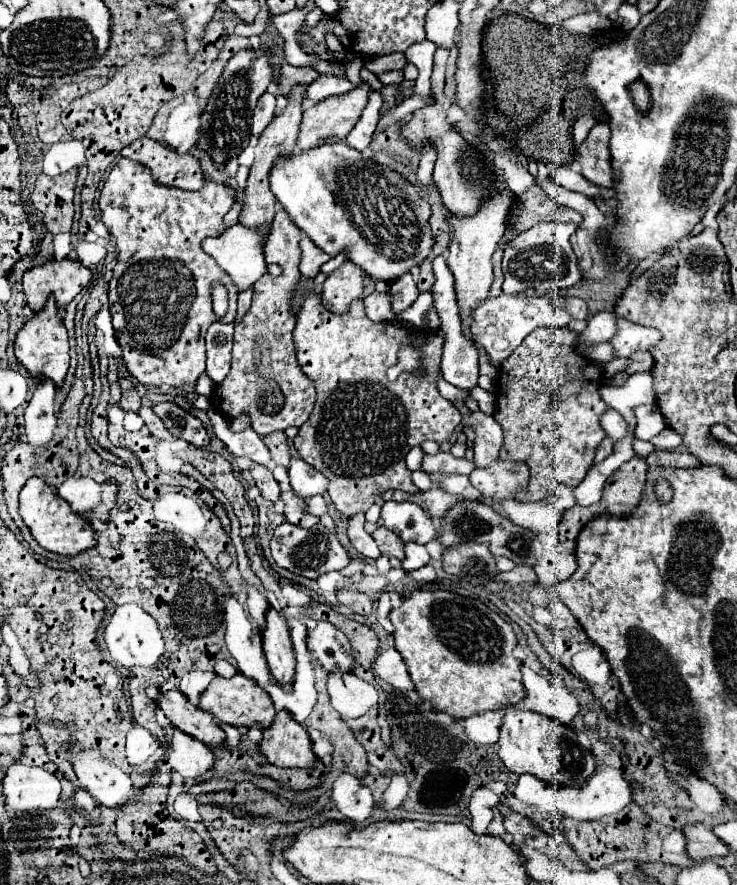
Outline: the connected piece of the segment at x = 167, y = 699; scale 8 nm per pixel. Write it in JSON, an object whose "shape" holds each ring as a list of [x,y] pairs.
{"shape":[[[179,690],[159,692],[157,704],[165,712],[165,716],[173,722],[175,728],[187,732],[189,736],[197,738],[207,746],[223,744],[225,734],[219,728],[219,722],[213,718],[213,714],[205,714],[205,710],[193,706]]]}

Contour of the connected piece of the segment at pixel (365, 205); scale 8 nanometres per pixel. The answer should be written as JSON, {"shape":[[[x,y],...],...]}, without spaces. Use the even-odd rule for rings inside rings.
{"shape":[[[325,142],[313,150],[303,150],[279,158],[269,172],[269,184],[275,198],[283,204],[289,218],[329,256],[347,250],[353,264],[365,270],[375,280],[393,282],[415,264],[421,264],[433,246],[431,228],[427,224],[431,216],[431,206],[423,200],[421,190],[409,184],[401,174],[373,164],[367,156],[343,142]]]}

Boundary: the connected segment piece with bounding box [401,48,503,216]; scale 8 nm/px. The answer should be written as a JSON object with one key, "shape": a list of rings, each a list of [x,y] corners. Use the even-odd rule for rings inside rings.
{"shape":[[[443,48],[435,50],[435,64],[433,64],[433,76],[431,76],[431,88],[433,88],[435,102],[415,110],[411,114],[411,120],[401,124],[401,136],[413,148],[421,148],[425,144],[435,146],[437,162],[433,170],[433,180],[441,192],[443,204],[453,216],[473,216],[477,214],[481,204],[495,192],[495,182],[497,178],[503,178],[503,172],[493,162],[491,164],[485,162],[477,146],[465,140],[463,134],[457,132],[453,124],[447,122],[447,110],[451,108],[451,98],[445,94],[445,70],[447,70],[449,54],[451,50],[443,50]]]}

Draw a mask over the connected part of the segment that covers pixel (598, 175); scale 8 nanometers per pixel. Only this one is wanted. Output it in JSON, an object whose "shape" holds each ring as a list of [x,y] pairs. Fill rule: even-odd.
{"shape":[[[599,122],[591,128],[589,136],[577,150],[577,160],[583,166],[583,176],[601,186],[601,188],[613,188],[615,186],[615,174],[611,166],[611,152],[609,152],[609,126]]]}

